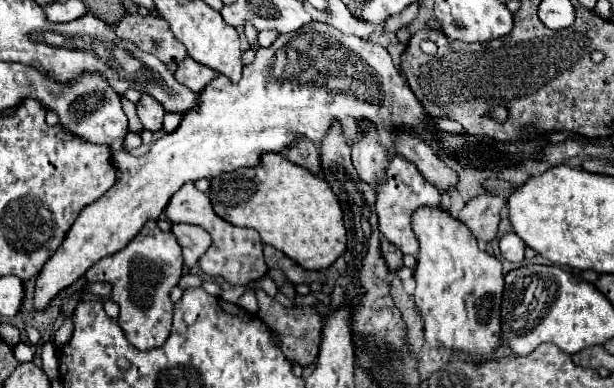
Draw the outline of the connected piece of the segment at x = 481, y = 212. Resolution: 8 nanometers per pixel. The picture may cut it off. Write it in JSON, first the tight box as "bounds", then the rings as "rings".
{"bounds":[458,195,506,243],"rings":[[[476,195],[462,207],[458,219],[462,219],[462,223],[468,225],[468,229],[474,233],[478,241],[488,243],[496,237],[500,211],[504,207],[506,199],[500,195]]]}

